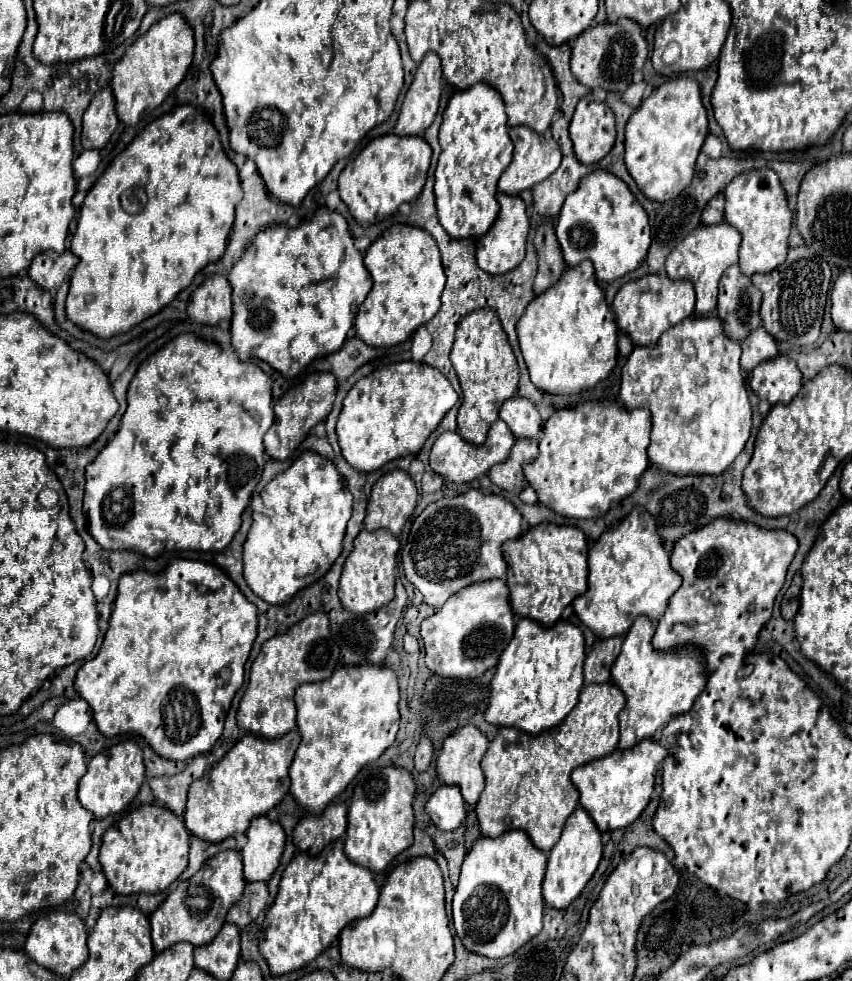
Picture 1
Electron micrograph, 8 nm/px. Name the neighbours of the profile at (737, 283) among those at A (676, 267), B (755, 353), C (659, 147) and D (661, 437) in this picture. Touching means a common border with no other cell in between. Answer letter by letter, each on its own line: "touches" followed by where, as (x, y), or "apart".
A: touches (718, 285)
B: touches (751, 332)
C: apart
D: touches (723, 330)

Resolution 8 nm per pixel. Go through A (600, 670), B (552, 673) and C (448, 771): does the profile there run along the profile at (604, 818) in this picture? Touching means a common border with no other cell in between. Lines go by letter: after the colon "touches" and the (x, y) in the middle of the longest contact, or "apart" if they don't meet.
A: apart
B: apart
C: apart

